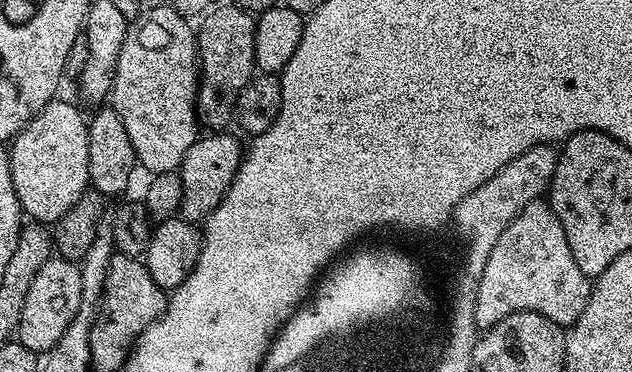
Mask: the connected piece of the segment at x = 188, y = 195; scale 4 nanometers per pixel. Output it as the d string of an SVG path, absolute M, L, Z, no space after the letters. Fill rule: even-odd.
M217 130L212 134L202 135L187 150L179 169L183 182L183 202L179 213L180 219L190 222L201 222L221 204L221 199L227 194L235 174L243 159L243 144L225 130Z

